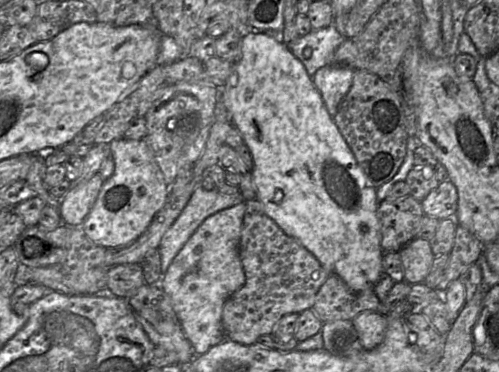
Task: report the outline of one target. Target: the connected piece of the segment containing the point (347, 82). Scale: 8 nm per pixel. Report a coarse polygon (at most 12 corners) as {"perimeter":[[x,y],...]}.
{"perimeter":[[330,64],[311,77],[333,118],[352,86],[354,69]]}

